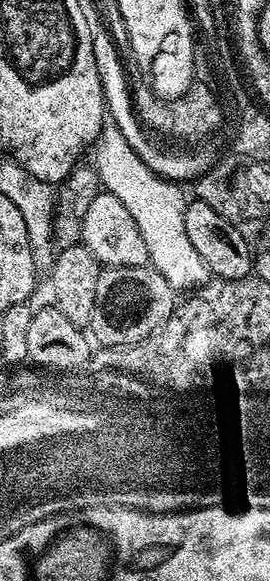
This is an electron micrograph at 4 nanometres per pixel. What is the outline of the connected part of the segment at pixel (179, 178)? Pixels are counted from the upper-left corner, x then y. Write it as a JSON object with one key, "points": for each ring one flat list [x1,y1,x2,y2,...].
{"points":[[105,31,96,32,94,37,94,60,97,61,98,75,101,77,103,98,106,110,116,123,121,133,125,136,125,141,132,146,133,151,137,153,141,161,163,179,178,183,193,183,208,172,209,169,219,162,221,155,213,147,203,147,197,151,167,151,157,147,153,142,148,141,142,127,138,121,138,116,134,110,134,104,131,102,130,91,127,82,124,79,124,70,121,69,120,58,117,57,116,47,112,43,110,34]]}

